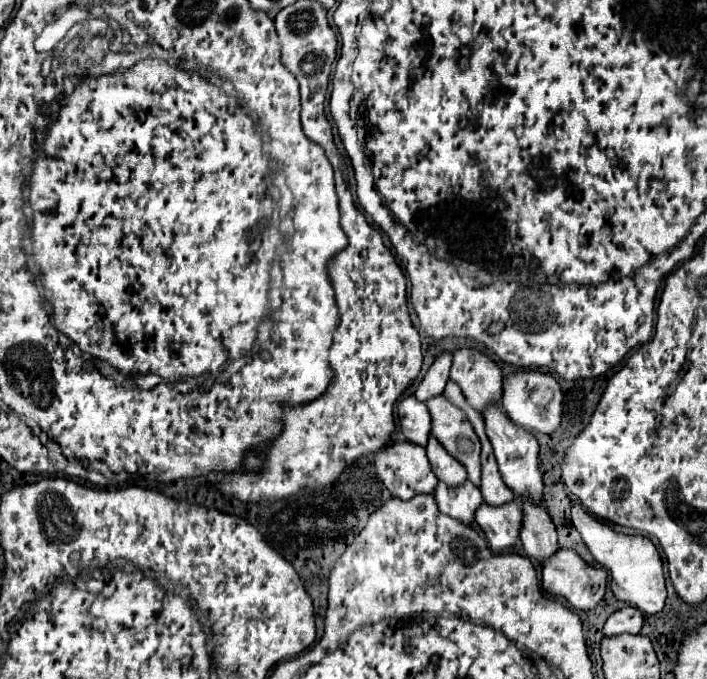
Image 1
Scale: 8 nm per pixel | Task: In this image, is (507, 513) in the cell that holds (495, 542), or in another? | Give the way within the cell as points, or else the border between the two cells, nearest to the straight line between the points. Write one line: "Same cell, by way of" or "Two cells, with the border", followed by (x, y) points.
Same cell, by way of (500, 537), (500, 513)

